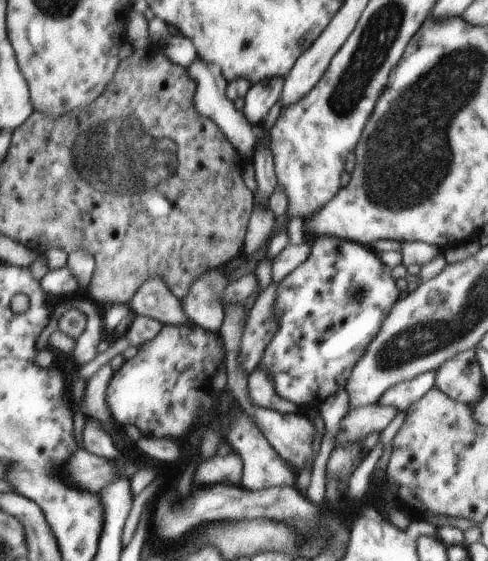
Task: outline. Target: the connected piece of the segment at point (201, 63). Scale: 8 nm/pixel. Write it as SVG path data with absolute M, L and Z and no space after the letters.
M200 57L187 67L188 76L199 84L199 90L196 91L195 105L197 112L207 119L215 121L220 127L223 135L235 146L235 149L242 157L242 160L249 163L252 160L253 151L256 146L256 133L243 111L239 111L234 103L226 97L226 84L228 81L224 78L218 65L206 62Z

